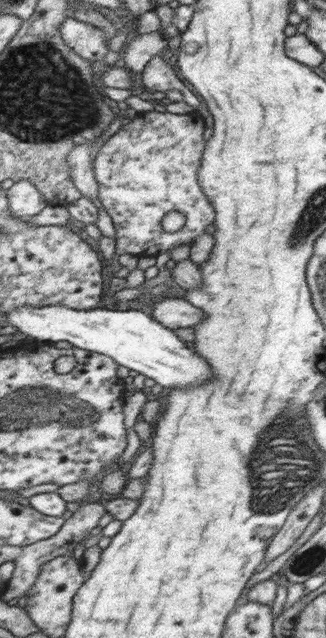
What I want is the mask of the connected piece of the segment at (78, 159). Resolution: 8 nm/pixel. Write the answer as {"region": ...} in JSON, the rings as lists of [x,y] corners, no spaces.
{"region":[[[92,142],[76,145],[66,158],[66,165],[68,165],[69,171],[72,171],[72,178],[78,191],[81,191],[84,197],[92,200],[94,197],[99,197],[99,185],[94,176],[90,151],[92,151]]]}

